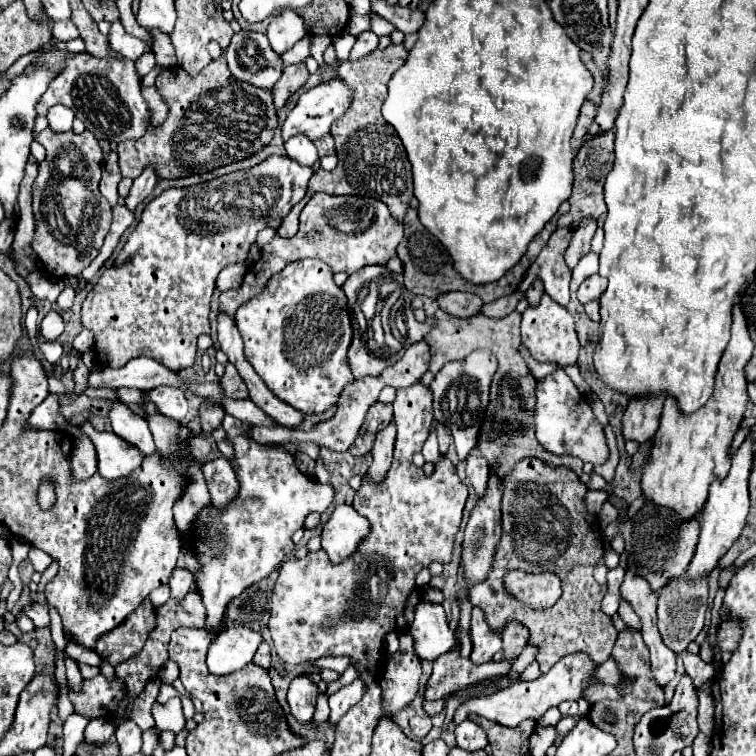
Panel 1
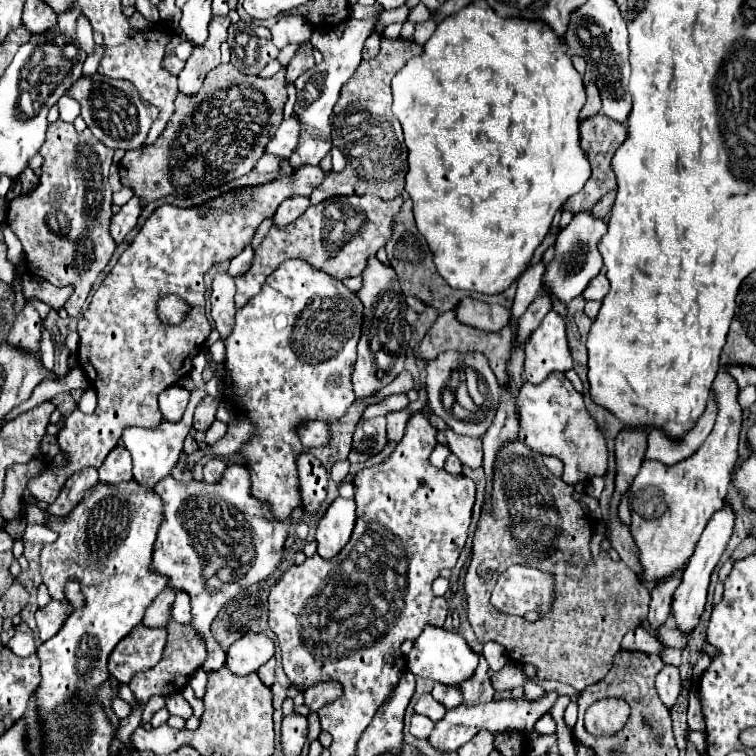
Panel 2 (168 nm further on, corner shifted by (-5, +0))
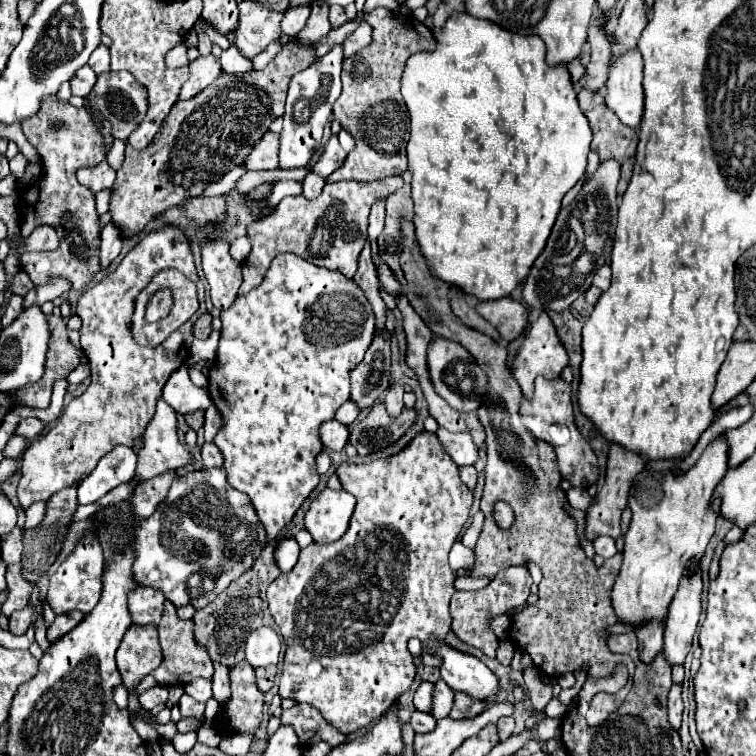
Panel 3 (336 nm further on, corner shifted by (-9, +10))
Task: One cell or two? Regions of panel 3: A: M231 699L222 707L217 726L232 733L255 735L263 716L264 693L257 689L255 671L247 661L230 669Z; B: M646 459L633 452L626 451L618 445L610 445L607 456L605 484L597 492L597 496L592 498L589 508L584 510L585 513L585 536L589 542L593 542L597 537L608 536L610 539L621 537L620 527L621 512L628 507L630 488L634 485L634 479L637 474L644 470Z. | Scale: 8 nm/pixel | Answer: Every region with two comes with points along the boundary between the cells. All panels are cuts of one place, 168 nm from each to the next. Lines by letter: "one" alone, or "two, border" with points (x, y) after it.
A: one
B: one

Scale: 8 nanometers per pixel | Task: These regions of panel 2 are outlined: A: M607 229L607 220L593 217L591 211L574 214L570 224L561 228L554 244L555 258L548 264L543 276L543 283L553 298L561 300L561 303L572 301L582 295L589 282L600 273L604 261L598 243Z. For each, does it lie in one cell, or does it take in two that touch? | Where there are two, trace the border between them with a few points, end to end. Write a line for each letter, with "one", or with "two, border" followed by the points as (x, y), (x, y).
A: one

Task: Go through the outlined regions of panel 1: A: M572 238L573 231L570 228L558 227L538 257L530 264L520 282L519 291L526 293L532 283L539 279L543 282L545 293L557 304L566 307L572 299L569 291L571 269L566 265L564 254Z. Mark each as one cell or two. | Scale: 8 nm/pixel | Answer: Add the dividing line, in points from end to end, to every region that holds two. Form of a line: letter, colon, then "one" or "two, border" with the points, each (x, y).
A: one

